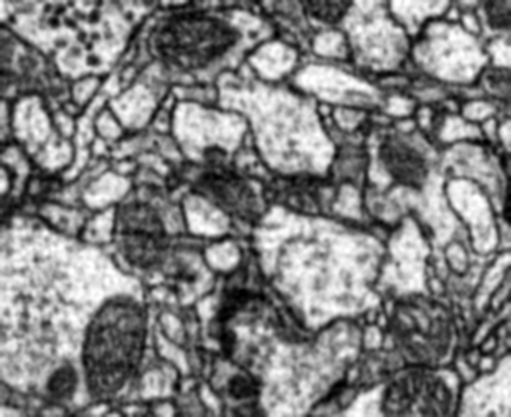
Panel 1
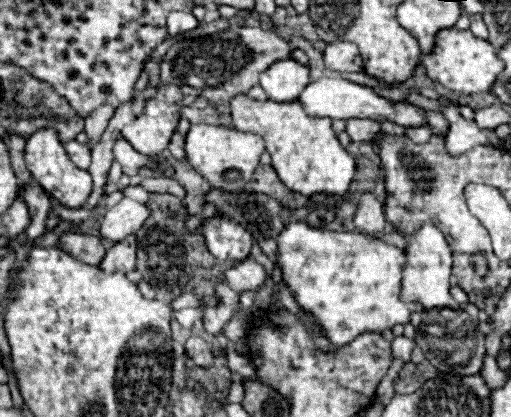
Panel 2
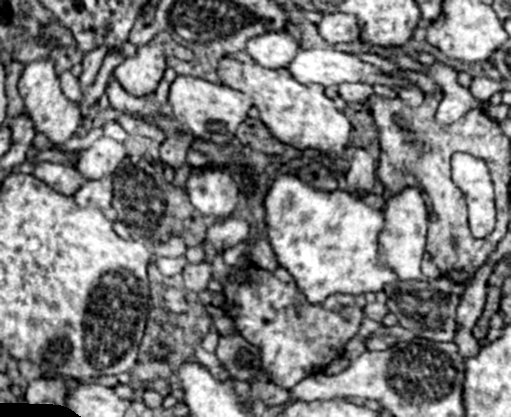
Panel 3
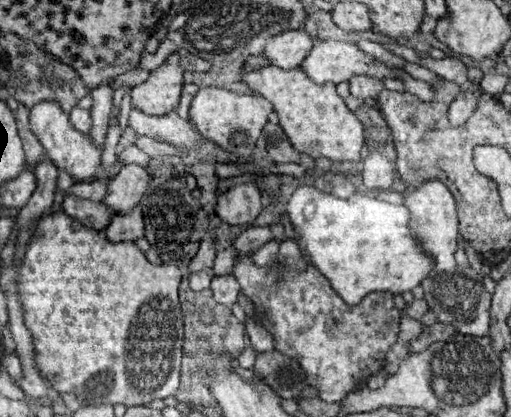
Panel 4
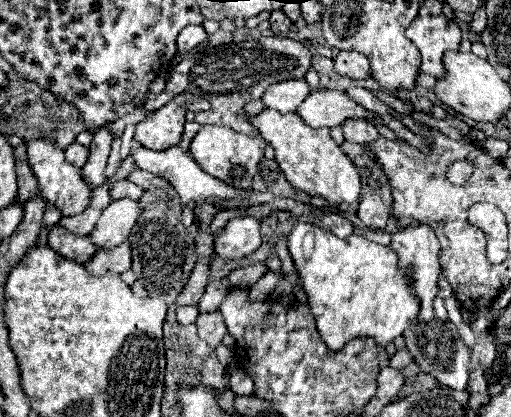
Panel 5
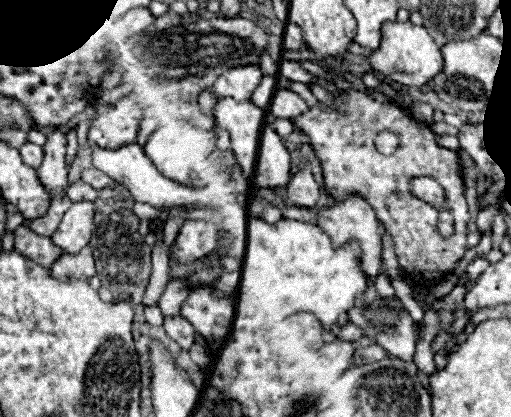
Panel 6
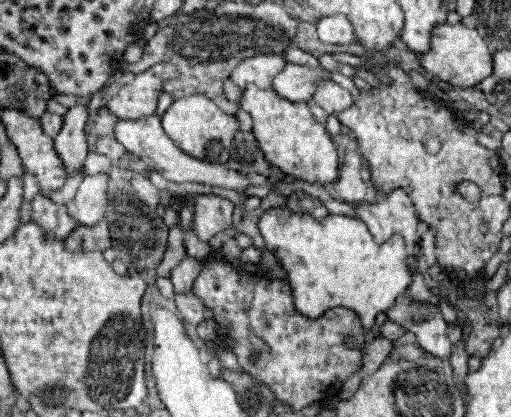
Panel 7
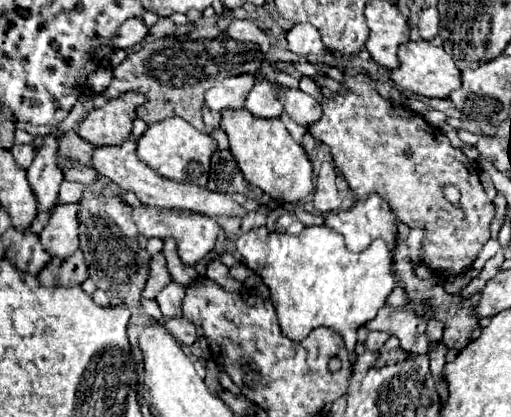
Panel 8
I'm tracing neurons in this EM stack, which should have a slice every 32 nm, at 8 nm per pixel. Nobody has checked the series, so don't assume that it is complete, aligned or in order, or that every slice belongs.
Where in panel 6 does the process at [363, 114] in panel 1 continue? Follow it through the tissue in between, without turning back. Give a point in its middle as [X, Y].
[288, 105]

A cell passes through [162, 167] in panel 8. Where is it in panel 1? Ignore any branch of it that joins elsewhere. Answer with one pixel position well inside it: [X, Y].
[207, 137]

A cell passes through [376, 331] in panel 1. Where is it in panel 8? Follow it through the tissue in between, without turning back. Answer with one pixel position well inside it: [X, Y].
[375, 341]

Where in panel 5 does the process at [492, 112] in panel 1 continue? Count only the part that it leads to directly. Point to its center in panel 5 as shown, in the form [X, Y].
[497, 149]

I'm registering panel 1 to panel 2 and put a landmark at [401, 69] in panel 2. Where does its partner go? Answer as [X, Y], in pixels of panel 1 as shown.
[389, 57]

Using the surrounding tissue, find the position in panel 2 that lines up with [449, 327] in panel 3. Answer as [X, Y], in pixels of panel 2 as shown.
[476, 357]

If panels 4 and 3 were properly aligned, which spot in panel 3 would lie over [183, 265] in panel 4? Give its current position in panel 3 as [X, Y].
[153, 247]

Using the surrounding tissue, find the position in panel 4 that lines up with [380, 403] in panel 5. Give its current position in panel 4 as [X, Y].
[403, 350]

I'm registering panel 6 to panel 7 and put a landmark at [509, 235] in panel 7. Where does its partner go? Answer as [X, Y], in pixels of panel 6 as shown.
[472, 232]

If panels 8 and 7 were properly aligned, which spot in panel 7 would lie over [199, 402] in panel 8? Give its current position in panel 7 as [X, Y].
[203, 385]

